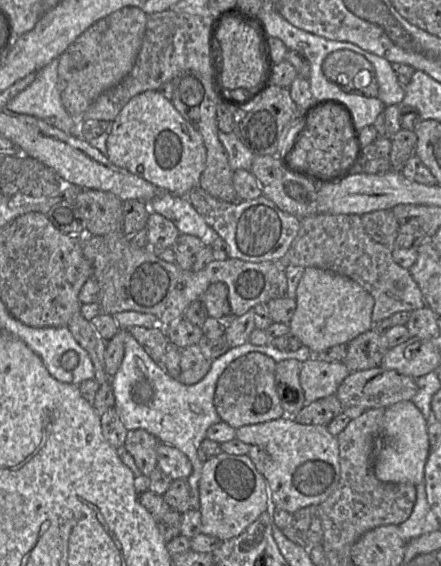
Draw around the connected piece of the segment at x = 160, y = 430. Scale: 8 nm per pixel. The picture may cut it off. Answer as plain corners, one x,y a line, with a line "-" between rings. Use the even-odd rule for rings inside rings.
126,332
124,337
124,357
119,369
111,378
115,398
114,408
128,431
143,429
154,435
161,443
177,448
189,458
193,471
186,480
190,487
190,506
193,510
199,509
198,486
204,464
198,457
197,449
206,438
208,428
222,421
214,405
217,381
232,361
250,352
263,353
275,362
286,359
305,362
314,356
305,346
296,351
280,351
271,345
255,346
247,342
230,348
213,360
209,372
201,381
185,385
170,376
159,362
153,360
132,335

